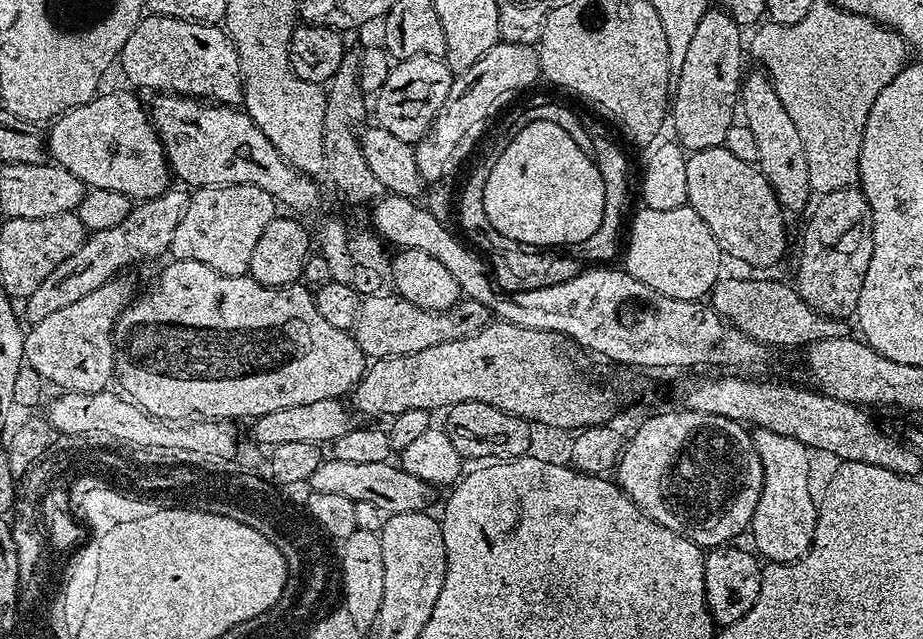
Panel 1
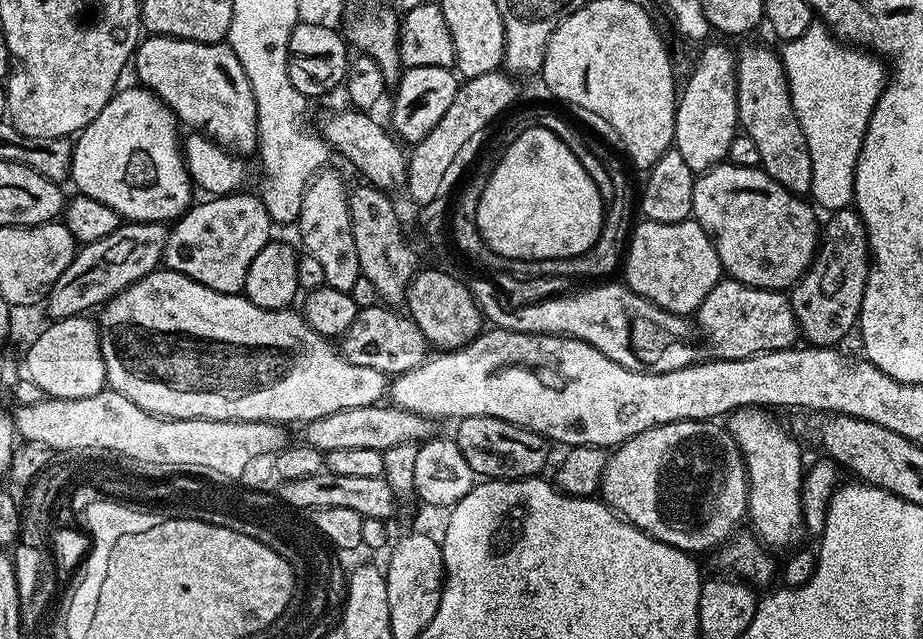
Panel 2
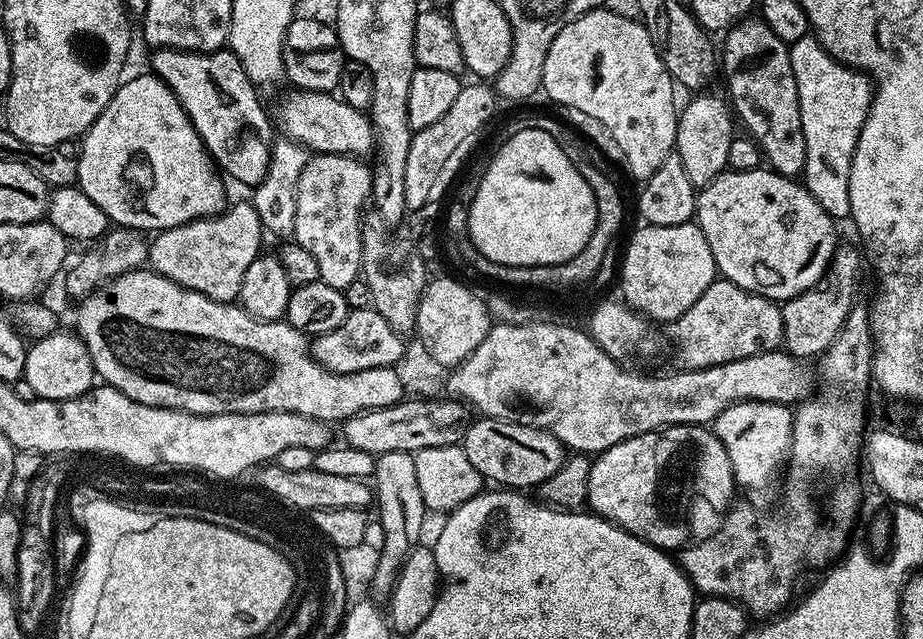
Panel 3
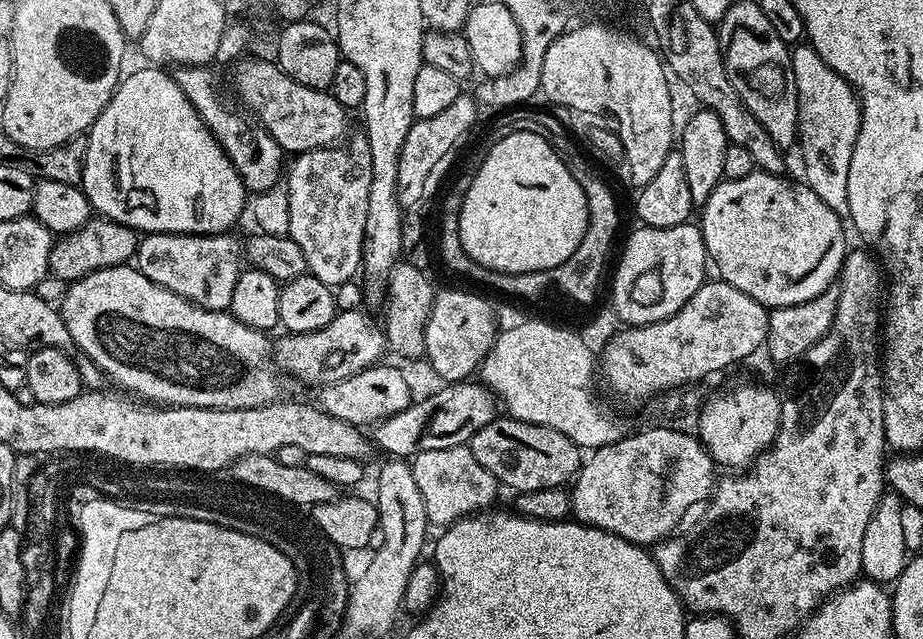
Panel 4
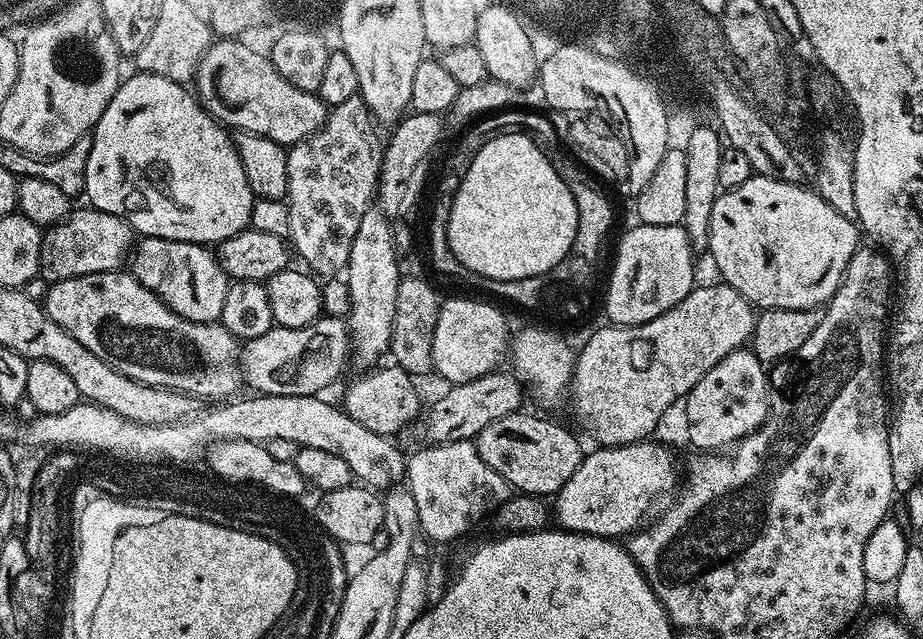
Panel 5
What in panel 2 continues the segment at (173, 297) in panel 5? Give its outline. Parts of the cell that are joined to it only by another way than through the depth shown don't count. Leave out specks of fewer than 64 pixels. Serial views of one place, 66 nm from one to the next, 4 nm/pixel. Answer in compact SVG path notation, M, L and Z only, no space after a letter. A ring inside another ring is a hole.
M237 190L227 196L212 196L205 204L193 203L183 216L169 227L164 247L163 267L186 274L210 290L239 293L246 282L246 270L258 250L270 242L274 225L259 195L247 196Z

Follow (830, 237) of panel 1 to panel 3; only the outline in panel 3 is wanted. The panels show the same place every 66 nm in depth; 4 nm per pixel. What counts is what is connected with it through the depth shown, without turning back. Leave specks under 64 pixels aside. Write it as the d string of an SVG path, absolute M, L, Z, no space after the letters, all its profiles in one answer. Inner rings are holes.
M841 243L837 247L832 261L828 263L826 282L783 301L780 310L784 331L782 348L788 355L803 360L818 358L828 349L830 342L838 338L838 330L842 330L853 304L858 300L856 287L860 284L860 276L856 271L860 268L860 260L862 264L862 252L853 244Z

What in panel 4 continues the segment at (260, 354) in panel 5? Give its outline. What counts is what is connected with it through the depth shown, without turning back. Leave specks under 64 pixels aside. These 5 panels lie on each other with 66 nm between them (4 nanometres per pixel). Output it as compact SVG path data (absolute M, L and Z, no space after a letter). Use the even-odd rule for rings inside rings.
M360 308L337 311L336 317L326 326L322 326L322 330L293 332L281 337L274 344L275 363L285 377L293 376L304 384L337 384L381 363L383 356L380 355L386 352L383 327L377 321L375 324Z

